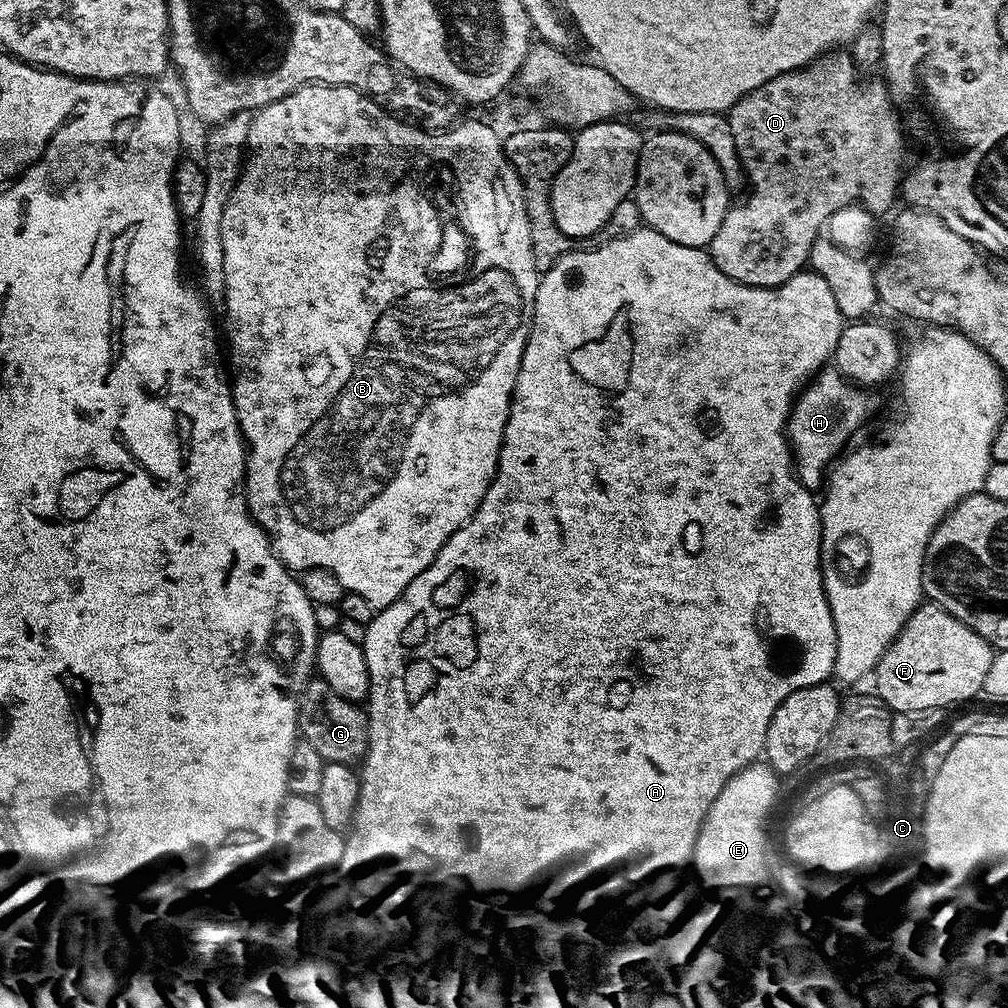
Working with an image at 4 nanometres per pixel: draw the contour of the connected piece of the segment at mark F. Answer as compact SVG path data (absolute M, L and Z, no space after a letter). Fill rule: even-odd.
M924 602L902 625L900 633L877 662L874 692L893 713L948 708L981 695L993 655L992 645L970 630L970 626L958 622L945 608Z

